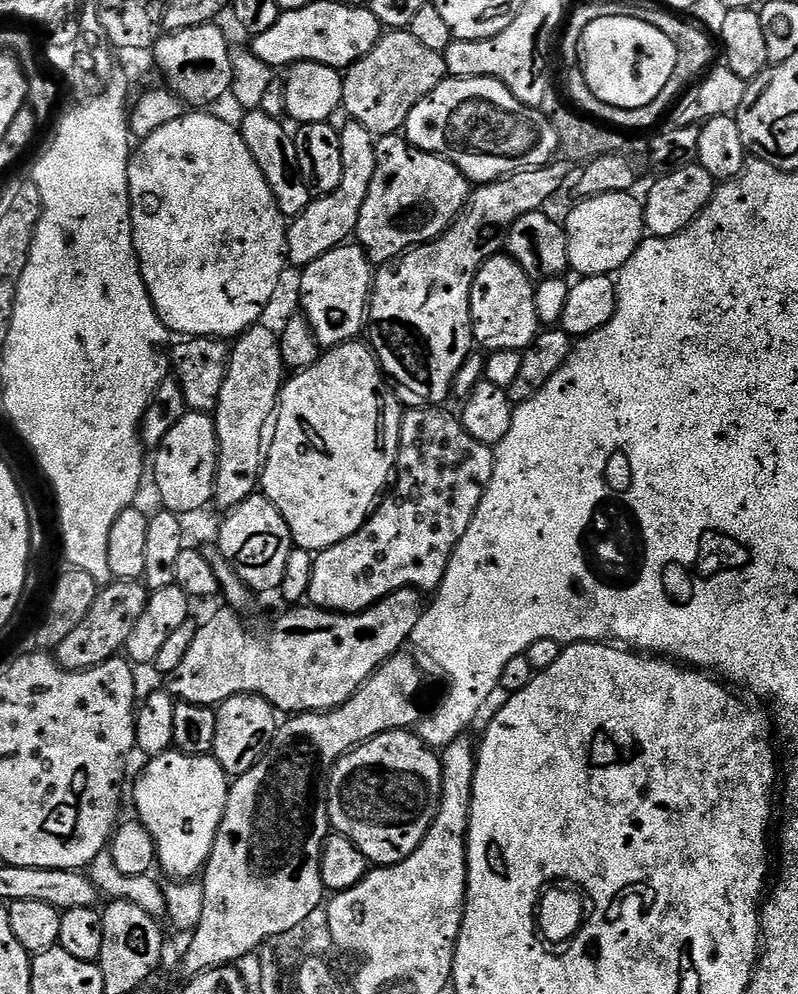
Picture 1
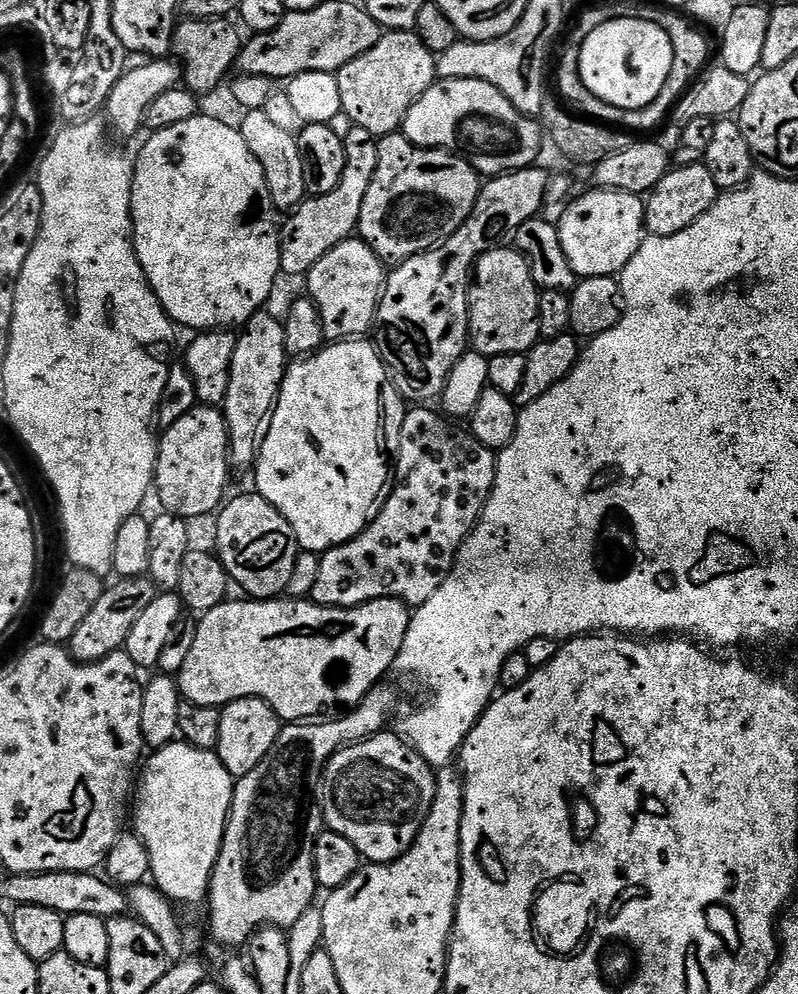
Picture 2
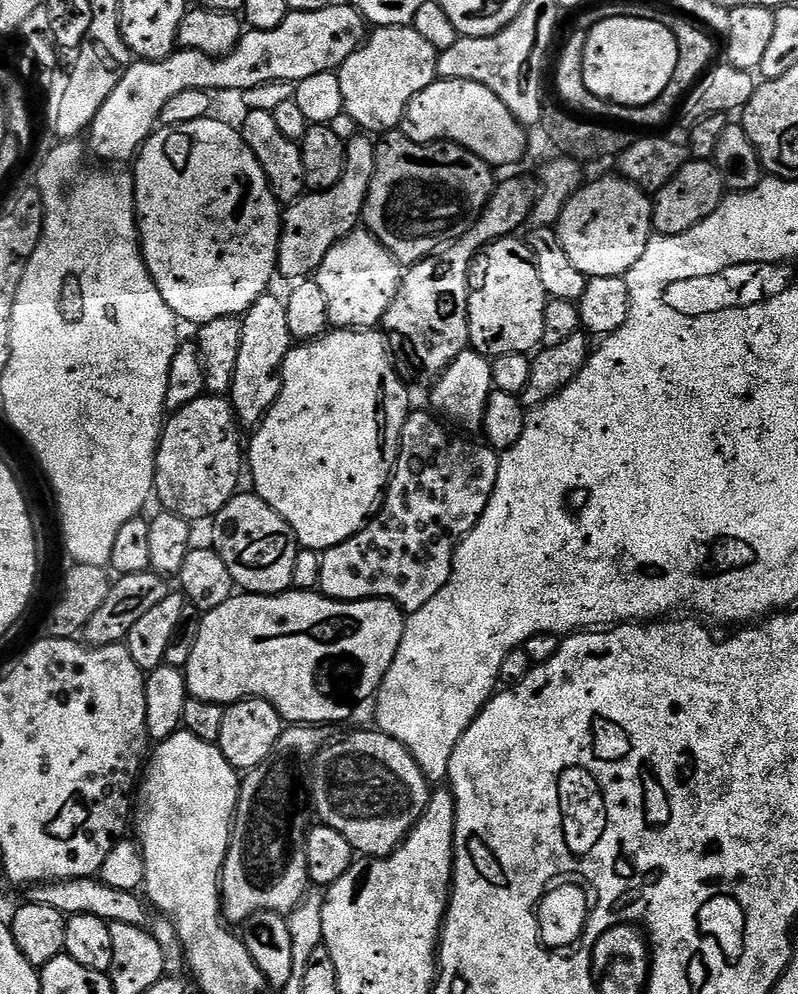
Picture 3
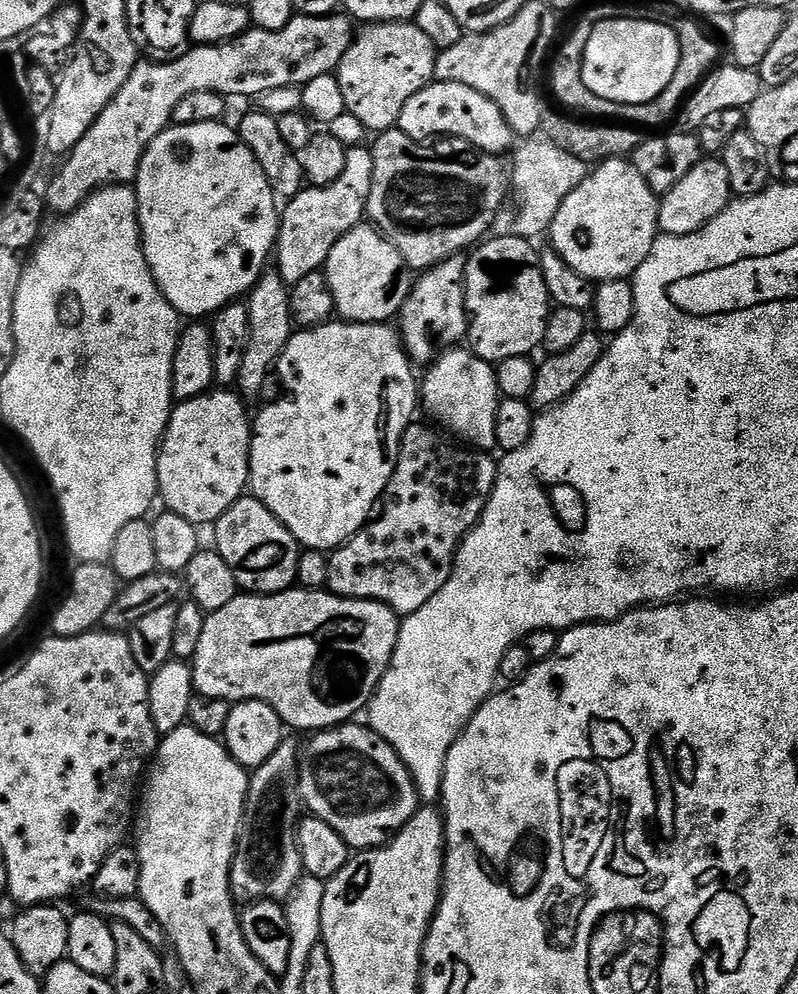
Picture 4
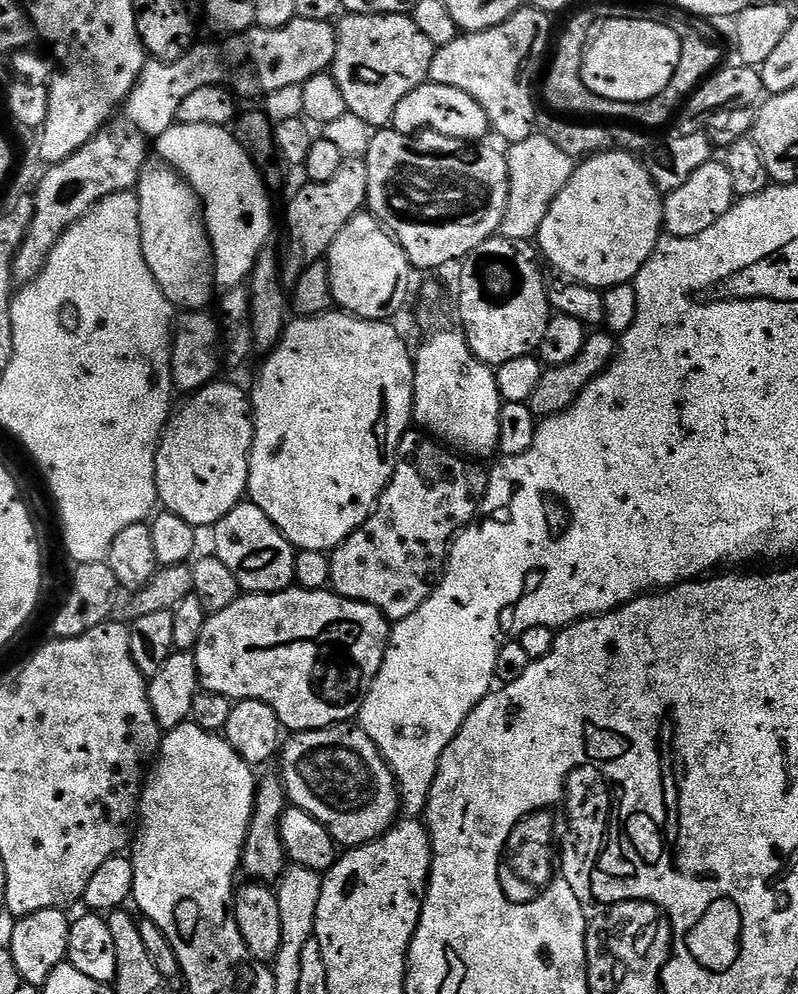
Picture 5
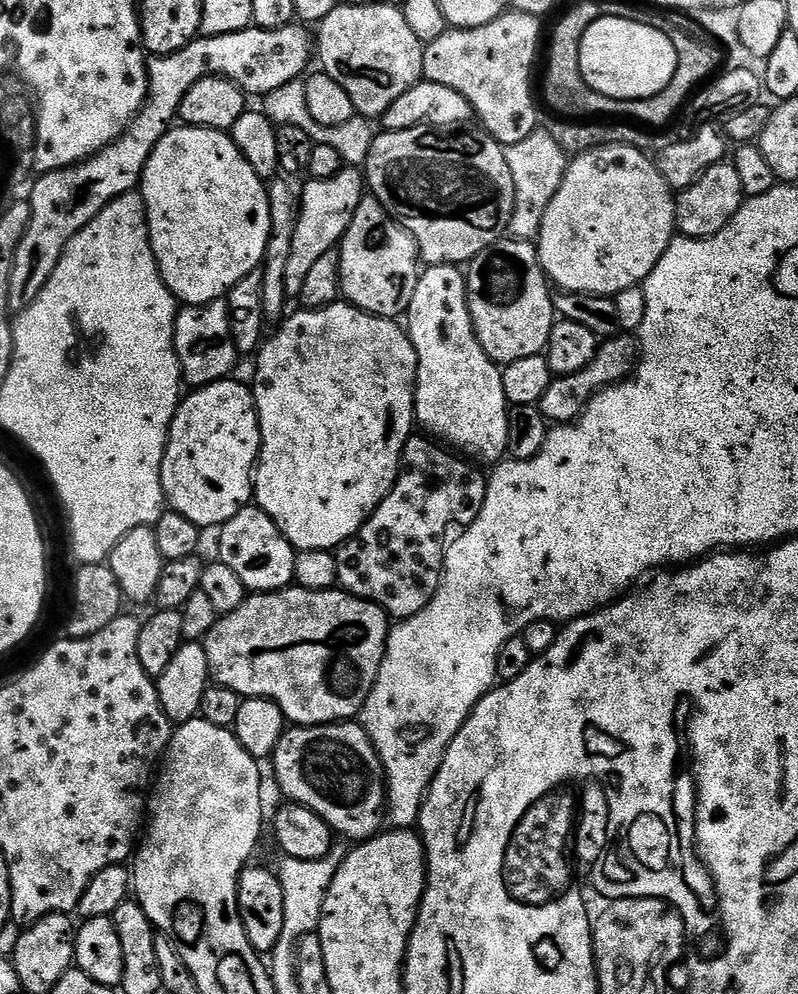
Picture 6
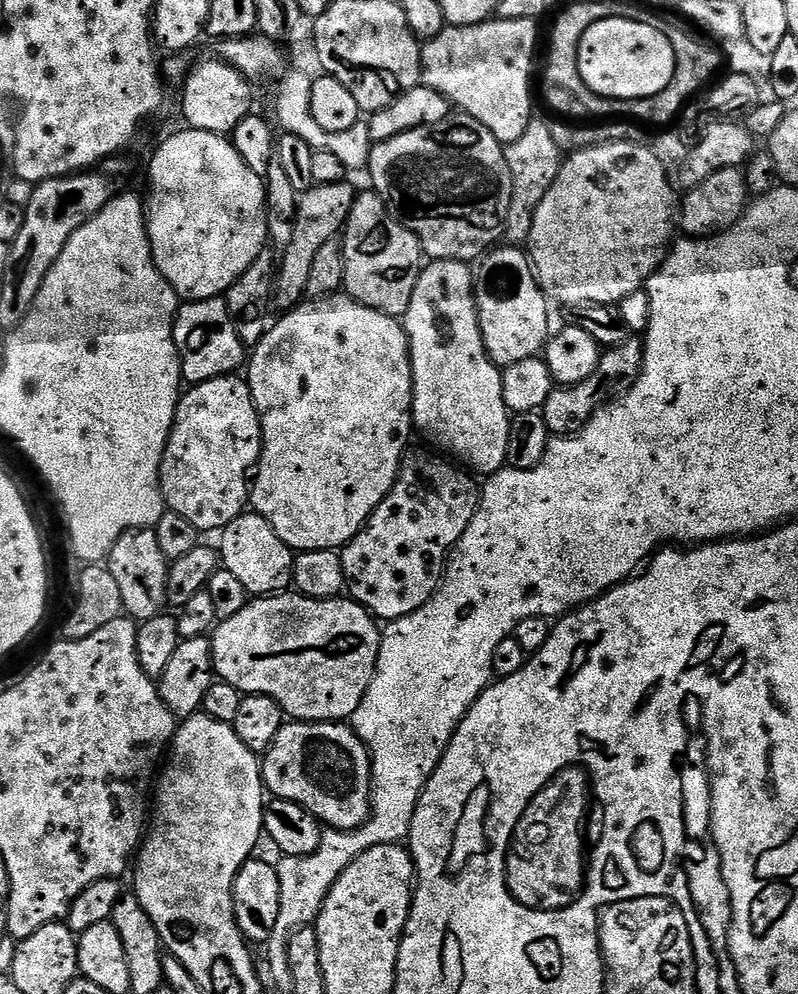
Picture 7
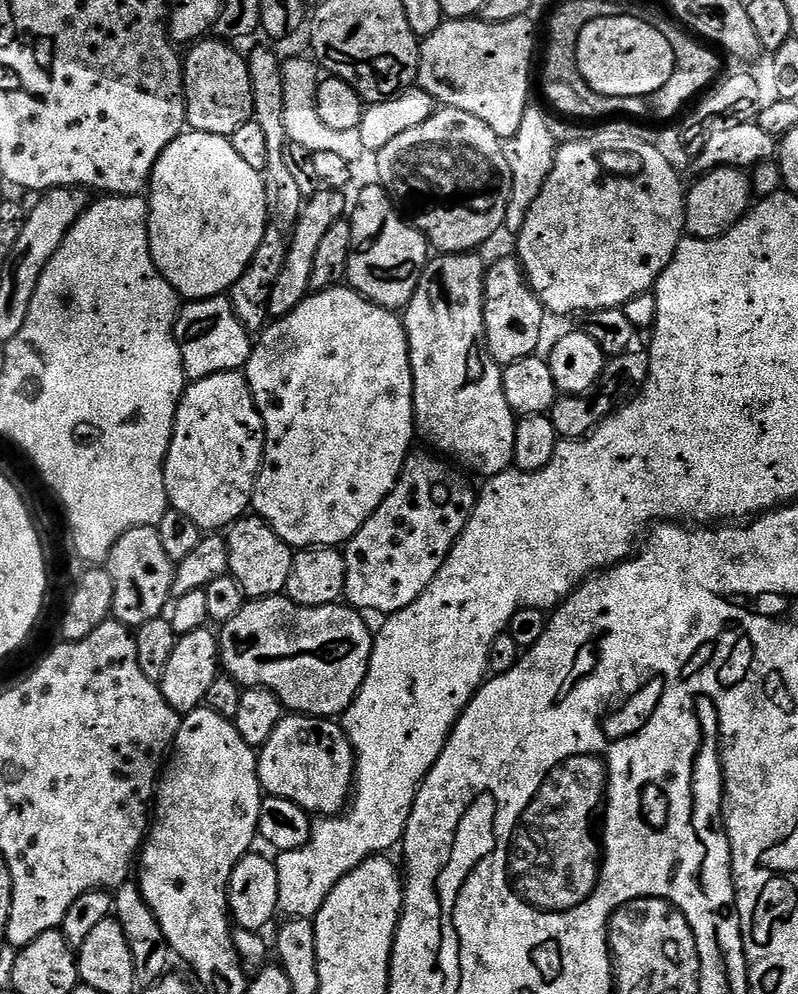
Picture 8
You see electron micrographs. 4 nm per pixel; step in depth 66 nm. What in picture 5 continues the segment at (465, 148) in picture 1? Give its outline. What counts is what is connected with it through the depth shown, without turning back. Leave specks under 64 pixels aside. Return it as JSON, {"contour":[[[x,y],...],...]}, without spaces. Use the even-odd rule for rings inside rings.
{"contour":[[[425,82],[418,90],[410,90],[402,102],[394,109],[394,118],[390,125],[391,131],[398,134],[414,136],[418,132],[435,132],[438,136],[449,136],[455,140],[480,142],[489,135],[490,125],[486,110],[466,94],[466,90],[458,90],[454,86],[442,86]]]}

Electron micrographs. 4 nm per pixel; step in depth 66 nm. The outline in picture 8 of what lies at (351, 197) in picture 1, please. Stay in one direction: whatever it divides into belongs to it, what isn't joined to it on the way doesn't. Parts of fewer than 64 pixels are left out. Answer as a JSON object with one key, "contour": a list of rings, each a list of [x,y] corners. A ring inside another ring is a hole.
{"contour":[[[317,190],[315,194],[307,197],[300,216],[296,219],[295,228],[290,232],[290,243],[286,256],[286,266],[282,266],[282,274],[278,274],[278,282],[274,290],[270,290],[268,299],[268,315],[272,318],[279,318],[290,314],[309,295],[310,269],[314,266],[314,254],[318,251],[318,245],[322,243],[322,237],[334,222],[345,219],[346,204],[344,208],[344,192],[330,192]]]}

